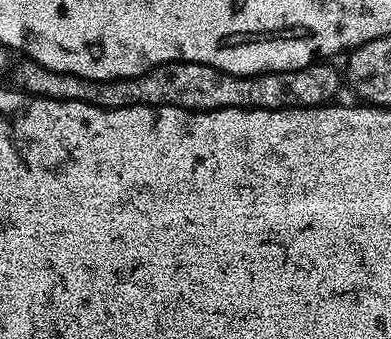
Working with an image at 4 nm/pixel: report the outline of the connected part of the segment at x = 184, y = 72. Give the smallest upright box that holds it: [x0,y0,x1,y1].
[21,59,343,109]

